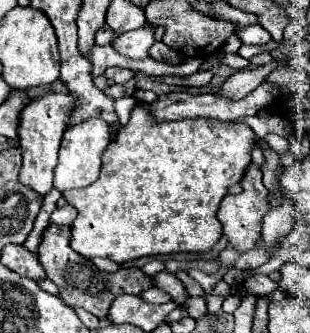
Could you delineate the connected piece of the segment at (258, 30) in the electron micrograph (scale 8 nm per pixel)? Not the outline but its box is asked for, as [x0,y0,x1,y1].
[235,24,271,46]

